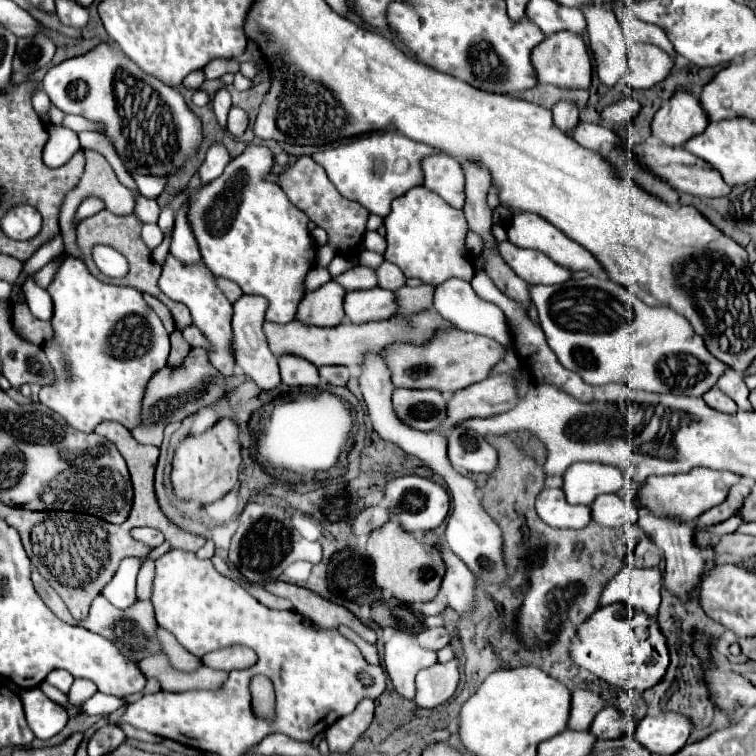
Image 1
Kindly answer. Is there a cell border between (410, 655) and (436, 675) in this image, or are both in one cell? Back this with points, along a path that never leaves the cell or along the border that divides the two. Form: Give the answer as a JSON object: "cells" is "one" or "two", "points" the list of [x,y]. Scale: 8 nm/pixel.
{"cells":"two","points":[[414,699],[414,697],[416,696],[417,674],[423,668],[428,668],[438,663]]}

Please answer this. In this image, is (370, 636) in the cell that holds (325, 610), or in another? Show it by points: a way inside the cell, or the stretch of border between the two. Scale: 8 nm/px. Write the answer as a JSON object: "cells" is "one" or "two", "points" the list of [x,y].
{"cells":"one","points":[[363,631]]}

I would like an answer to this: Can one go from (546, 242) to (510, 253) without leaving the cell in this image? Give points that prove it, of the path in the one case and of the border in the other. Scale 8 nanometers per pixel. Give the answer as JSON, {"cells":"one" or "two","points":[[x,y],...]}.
{"cells":"two","points":[[508,240],[519,246],[519,248],[541,251],[557,264],[573,271]]}

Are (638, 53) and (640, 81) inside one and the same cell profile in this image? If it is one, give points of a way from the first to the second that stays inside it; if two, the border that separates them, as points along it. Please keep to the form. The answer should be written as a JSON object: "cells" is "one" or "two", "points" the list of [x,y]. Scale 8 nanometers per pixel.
{"cells":"one","points":[[640,66]]}

